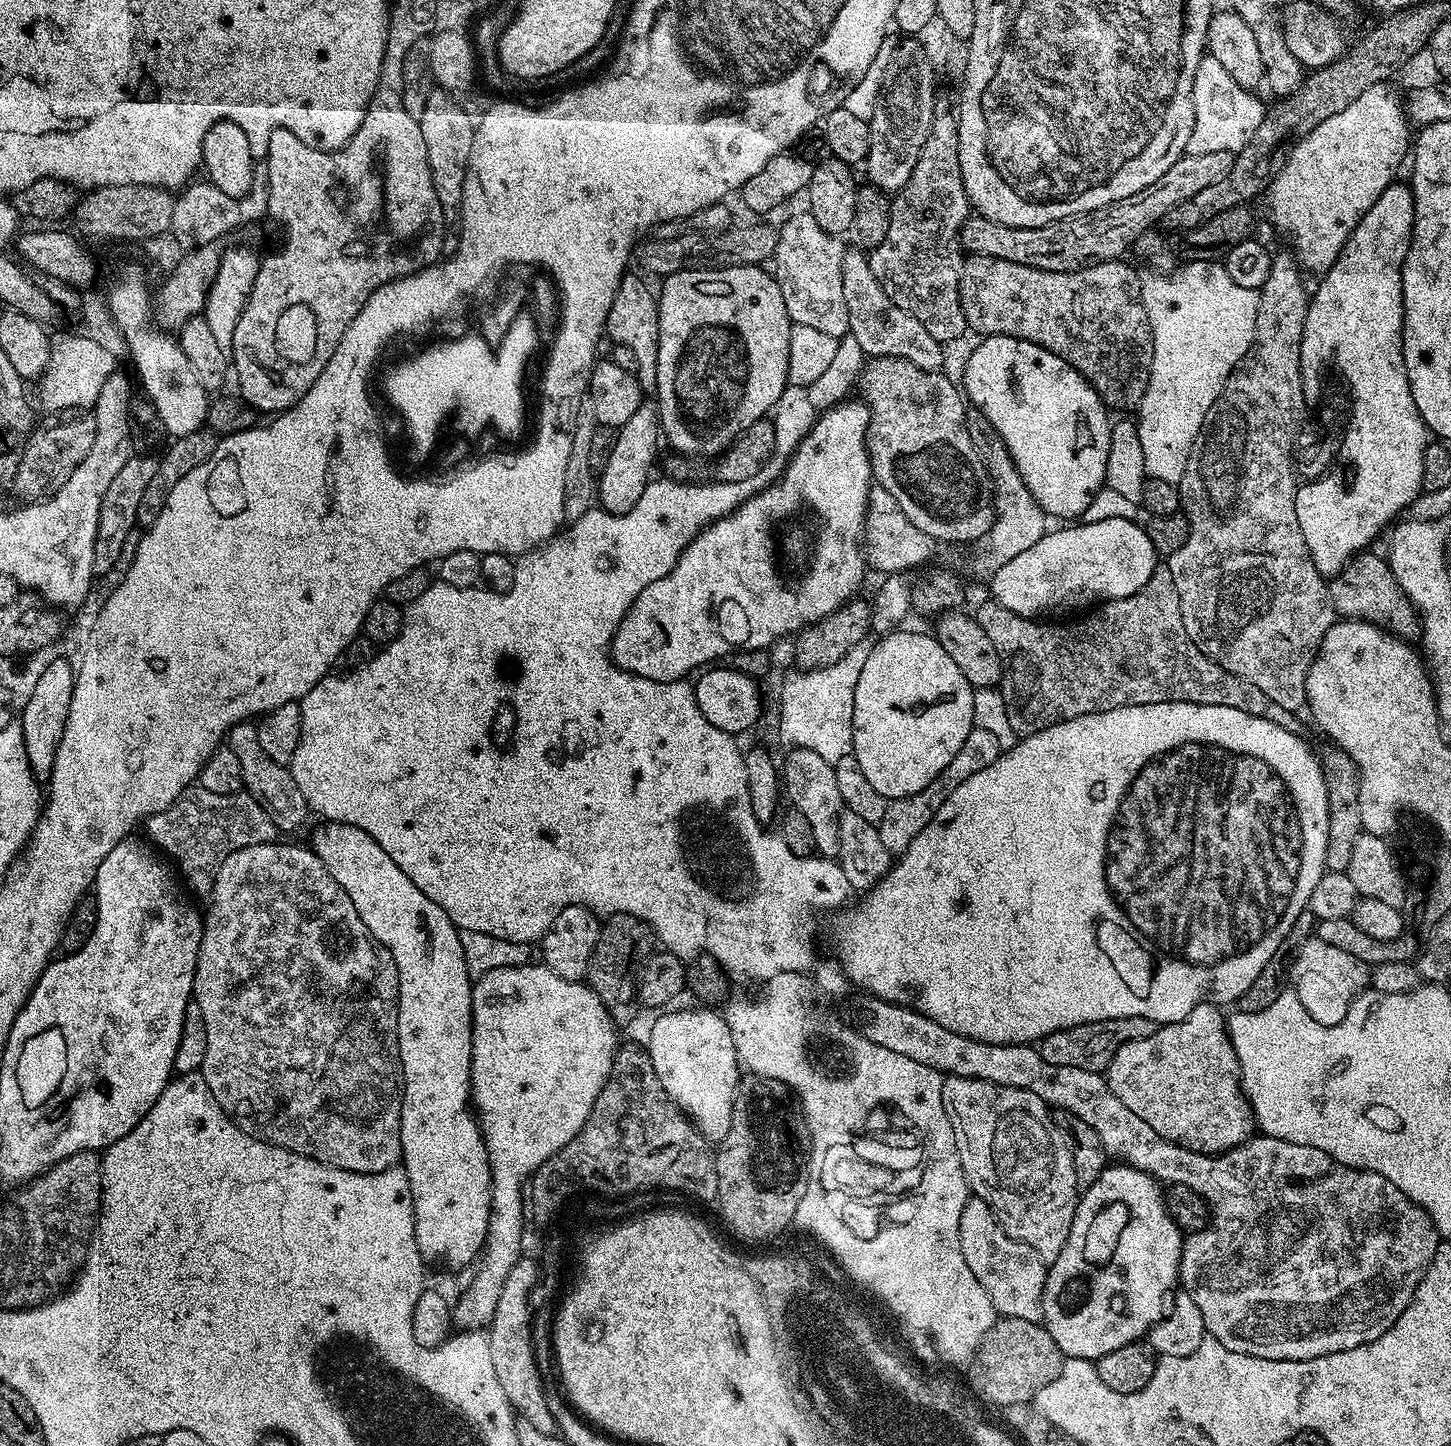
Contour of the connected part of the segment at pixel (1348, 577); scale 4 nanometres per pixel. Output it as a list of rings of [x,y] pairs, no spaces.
[[[1372,550],[1353,557],[1344,565],[1343,571],[1331,577],[1328,582],[1328,593],[1337,615],[1343,619],[1364,620],[1400,636],[1410,635],[1408,633],[1412,630],[1412,618],[1414,620],[1416,614],[1411,601],[1400,589],[1399,581],[1396,582],[1394,576],[1387,559],[1372,553]]]

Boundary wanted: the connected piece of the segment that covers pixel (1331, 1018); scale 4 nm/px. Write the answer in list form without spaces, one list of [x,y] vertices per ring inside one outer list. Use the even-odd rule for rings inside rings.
[[[1309,938],[1297,950],[1292,968],[1290,964],[1290,988],[1314,1022],[1322,1026],[1338,1026],[1338,1022],[1346,1018],[1346,1010],[1350,1010],[1353,1000],[1369,987],[1369,965],[1364,965],[1356,955],[1348,948],[1330,946],[1315,938]]]

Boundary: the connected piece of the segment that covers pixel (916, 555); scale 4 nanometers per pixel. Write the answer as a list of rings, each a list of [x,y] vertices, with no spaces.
[[[873,483],[868,492],[868,514],[866,517],[866,560],[880,571],[880,574],[908,574],[911,568],[918,568],[926,563],[938,548],[938,542],[926,530],[918,530],[906,514],[902,514],[902,506],[894,502],[890,490],[881,484]]]

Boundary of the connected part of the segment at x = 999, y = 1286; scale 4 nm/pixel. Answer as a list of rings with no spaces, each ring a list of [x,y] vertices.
[[[972,1196],[966,1206],[962,1206],[962,1218],[958,1218],[958,1242],[962,1258],[966,1258],[966,1266],[970,1266],[974,1278],[982,1282],[982,1290],[990,1294],[990,1302],[994,1302],[1001,1317],[1041,1319],[1042,1294],[1049,1265],[1040,1257],[1038,1250],[1009,1236],[982,1198]]]

